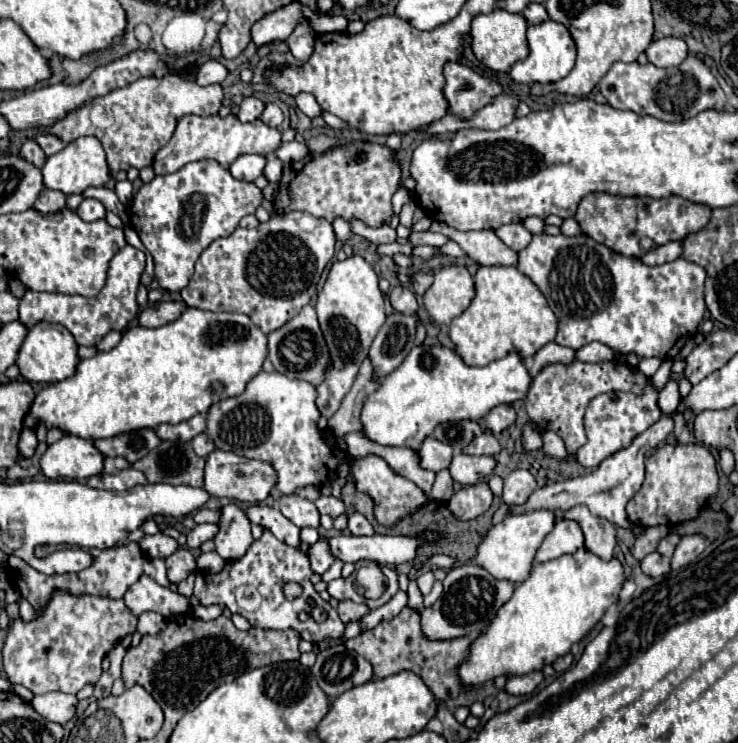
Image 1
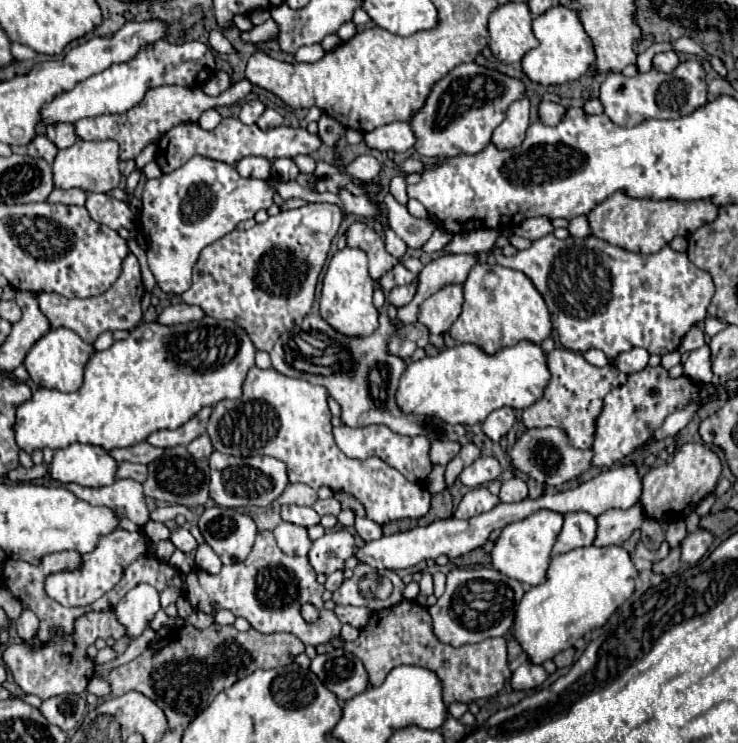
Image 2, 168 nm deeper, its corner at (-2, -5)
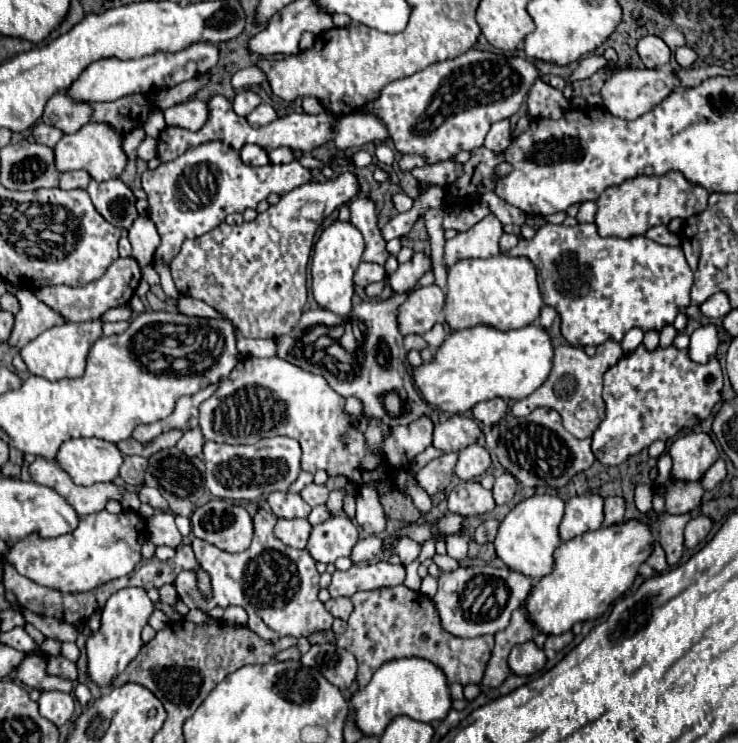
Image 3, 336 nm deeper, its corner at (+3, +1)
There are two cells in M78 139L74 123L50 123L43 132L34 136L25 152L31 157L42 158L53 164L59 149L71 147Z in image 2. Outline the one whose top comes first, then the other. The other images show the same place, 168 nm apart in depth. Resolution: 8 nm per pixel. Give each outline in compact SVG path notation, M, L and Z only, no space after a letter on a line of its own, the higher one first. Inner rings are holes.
M50 123L43 133L55 144L55 147L58 147L58 150L71 147L79 139L76 136L74 123Z
M38 132L38 134L34 136L34 139L30 141L30 144L25 148L27 155L42 158L50 164L53 164L58 151L58 147L55 147L55 144L52 143L50 139L47 139L47 136L43 132Z

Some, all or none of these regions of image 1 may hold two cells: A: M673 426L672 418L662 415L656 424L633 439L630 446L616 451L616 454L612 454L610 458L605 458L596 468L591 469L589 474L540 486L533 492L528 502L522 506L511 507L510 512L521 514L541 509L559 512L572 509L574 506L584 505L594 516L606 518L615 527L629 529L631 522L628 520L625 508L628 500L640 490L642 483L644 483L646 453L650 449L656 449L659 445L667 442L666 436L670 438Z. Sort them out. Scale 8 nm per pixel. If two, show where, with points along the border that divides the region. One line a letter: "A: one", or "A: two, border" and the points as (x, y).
A: one

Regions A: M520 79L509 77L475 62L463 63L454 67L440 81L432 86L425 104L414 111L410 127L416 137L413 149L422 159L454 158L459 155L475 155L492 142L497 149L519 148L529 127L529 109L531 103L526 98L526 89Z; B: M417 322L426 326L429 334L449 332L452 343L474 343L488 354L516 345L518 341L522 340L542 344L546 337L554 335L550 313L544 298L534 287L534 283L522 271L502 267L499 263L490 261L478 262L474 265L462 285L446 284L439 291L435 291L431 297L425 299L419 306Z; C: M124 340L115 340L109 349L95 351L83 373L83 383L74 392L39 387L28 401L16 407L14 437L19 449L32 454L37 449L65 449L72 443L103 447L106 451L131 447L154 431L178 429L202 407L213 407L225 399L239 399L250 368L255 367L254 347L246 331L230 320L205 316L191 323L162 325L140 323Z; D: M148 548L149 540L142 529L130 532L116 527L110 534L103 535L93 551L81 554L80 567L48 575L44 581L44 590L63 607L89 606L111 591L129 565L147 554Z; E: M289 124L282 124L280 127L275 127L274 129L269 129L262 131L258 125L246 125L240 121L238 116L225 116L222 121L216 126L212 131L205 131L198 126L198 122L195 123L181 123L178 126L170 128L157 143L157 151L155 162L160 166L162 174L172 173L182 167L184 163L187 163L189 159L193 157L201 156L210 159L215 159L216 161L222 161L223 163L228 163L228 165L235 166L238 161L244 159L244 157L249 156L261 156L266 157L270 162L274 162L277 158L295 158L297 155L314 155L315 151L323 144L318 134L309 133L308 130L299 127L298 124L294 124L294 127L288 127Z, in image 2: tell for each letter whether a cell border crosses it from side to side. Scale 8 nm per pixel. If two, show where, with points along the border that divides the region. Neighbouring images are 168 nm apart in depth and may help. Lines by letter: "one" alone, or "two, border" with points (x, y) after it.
A: two, border (525, 98), (516, 100), (507, 109), (504, 118), (493, 130), (491, 141)
B: two, border (462, 285), (463, 300), (461, 310), (449, 326), (449, 331)
C: one
D: one
E: one

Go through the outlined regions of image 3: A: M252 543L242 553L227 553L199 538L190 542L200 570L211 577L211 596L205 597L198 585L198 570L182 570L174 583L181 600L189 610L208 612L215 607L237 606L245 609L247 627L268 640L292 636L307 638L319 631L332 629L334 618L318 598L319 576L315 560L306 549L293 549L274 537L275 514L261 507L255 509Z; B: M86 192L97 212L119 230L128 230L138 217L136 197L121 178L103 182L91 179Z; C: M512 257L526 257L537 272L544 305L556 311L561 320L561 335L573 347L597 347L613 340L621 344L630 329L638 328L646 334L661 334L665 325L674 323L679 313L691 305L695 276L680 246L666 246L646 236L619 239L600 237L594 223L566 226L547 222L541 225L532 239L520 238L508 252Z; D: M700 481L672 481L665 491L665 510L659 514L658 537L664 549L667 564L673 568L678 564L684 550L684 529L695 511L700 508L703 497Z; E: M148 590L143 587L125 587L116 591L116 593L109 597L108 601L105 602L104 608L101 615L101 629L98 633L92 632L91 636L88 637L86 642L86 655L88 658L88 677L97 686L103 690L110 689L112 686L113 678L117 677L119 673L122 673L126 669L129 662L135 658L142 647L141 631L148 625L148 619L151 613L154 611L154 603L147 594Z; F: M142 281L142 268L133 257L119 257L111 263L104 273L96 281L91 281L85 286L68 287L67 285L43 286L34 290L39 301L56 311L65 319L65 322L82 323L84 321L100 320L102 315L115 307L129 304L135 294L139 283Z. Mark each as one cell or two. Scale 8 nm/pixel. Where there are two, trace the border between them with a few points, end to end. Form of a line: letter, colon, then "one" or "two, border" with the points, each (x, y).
A: one
B: one
C: one
D: two, border (664, 512), (674, 515), (690, 511), (693, 513)
E: one
F: one

